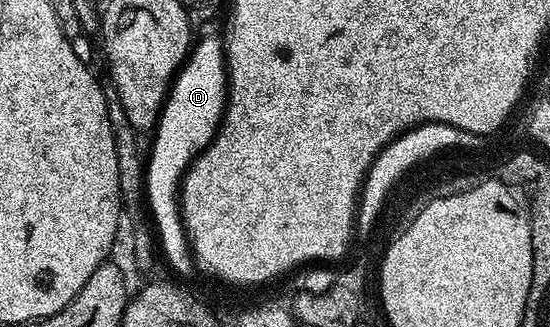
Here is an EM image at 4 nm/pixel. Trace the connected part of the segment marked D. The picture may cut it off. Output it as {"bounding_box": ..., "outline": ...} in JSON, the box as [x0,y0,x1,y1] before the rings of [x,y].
{"bounding_box":[144,36,227,279],"outline":[[[208,36],[193,45],[188,59],[181,65],[169,89],[160,119],[154,130],[156,138],[144,170],[144,196],[147,209],[154,218],[159,249],[166,256],[169,266],[179,279],[197,271],[197,263],[191,249],[188,231],[184,226],[179,202],[179,190],[192,161],[212,142],[227,103],[227,65],[223,39]]]}

